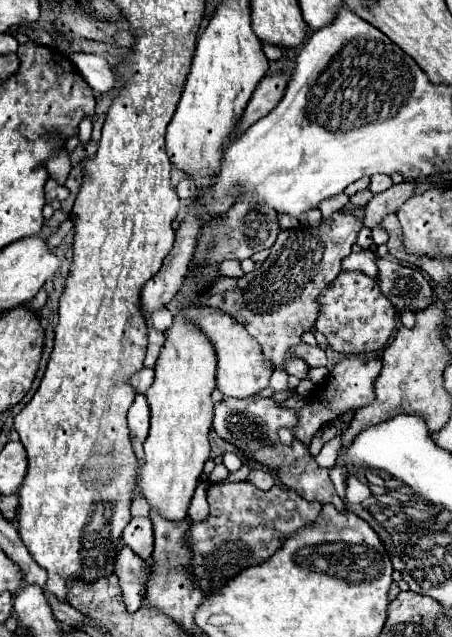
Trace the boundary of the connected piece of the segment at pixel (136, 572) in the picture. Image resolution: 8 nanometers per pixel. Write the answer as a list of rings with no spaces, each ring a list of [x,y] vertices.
[[[122,547],[114,557],[114,573],[120,579],[120,587],[124,593],[124,603],[128,611],[136,611],[140,607],[140,591],[146,587],[150,561],[140,559],[130,547]]]

